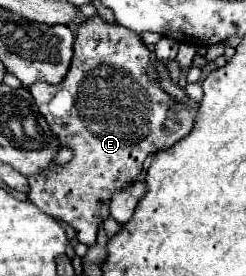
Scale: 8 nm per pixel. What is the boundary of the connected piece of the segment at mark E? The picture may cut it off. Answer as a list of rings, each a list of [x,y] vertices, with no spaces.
[[[101,16],[89,18],[79,26],[73,48],[75,58],[71,62],[67,78],[57,86],[37,82],[29,88],[29,92],[39,112],[57,134],[61,146],[73,148],[75,156],[65,166],[57,166],[37,178],[29,178],[29,200],[49,216],[75,228],[79,242],[93,246],[101,222],[109,216],[111,196],[135,184],[149,154],[155,154],[161,148],[171,148],[191,132],[197,104],[179,104],[163,92],[157,82],[157,72],[149,60],[149,50],[141,42],[141,36],[119,24],[109,24]]]

